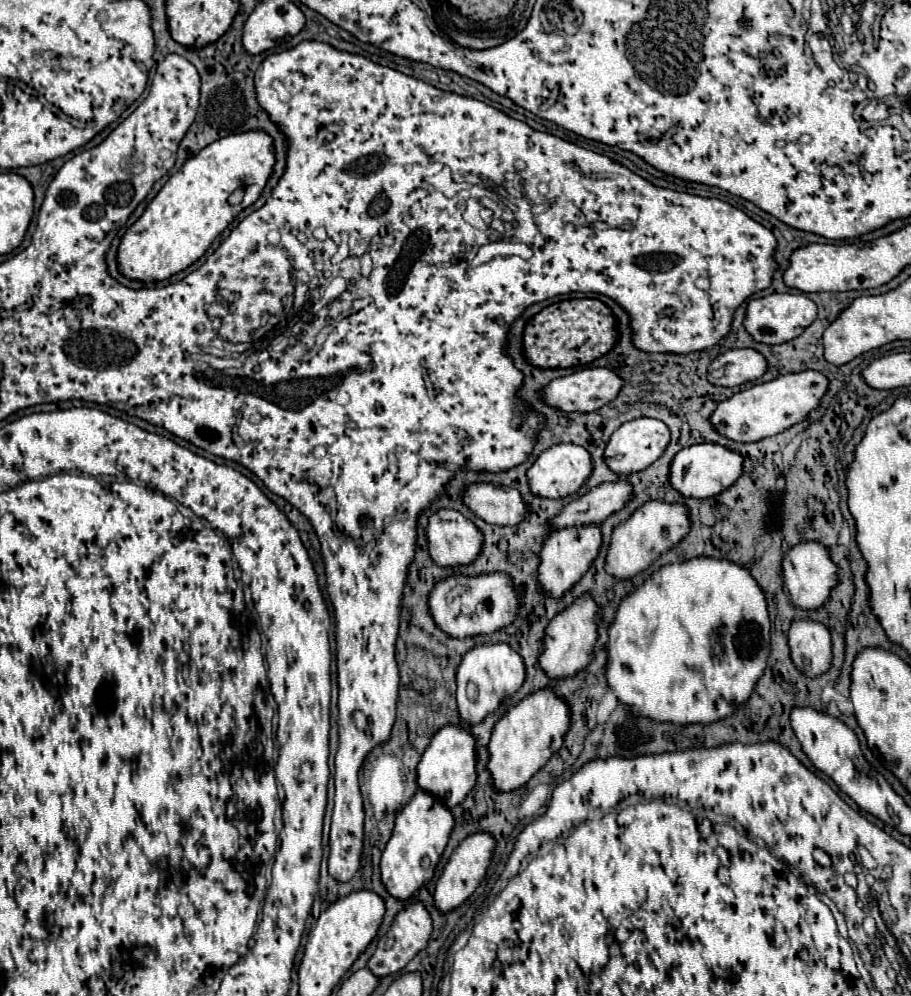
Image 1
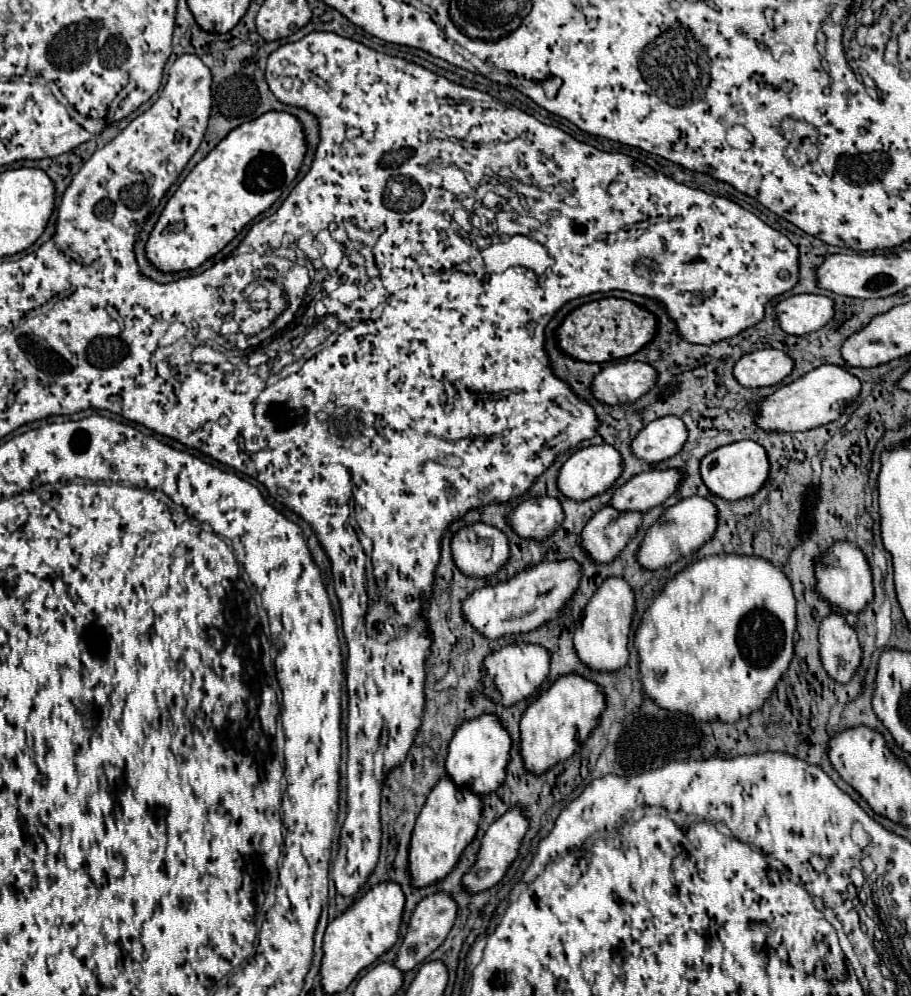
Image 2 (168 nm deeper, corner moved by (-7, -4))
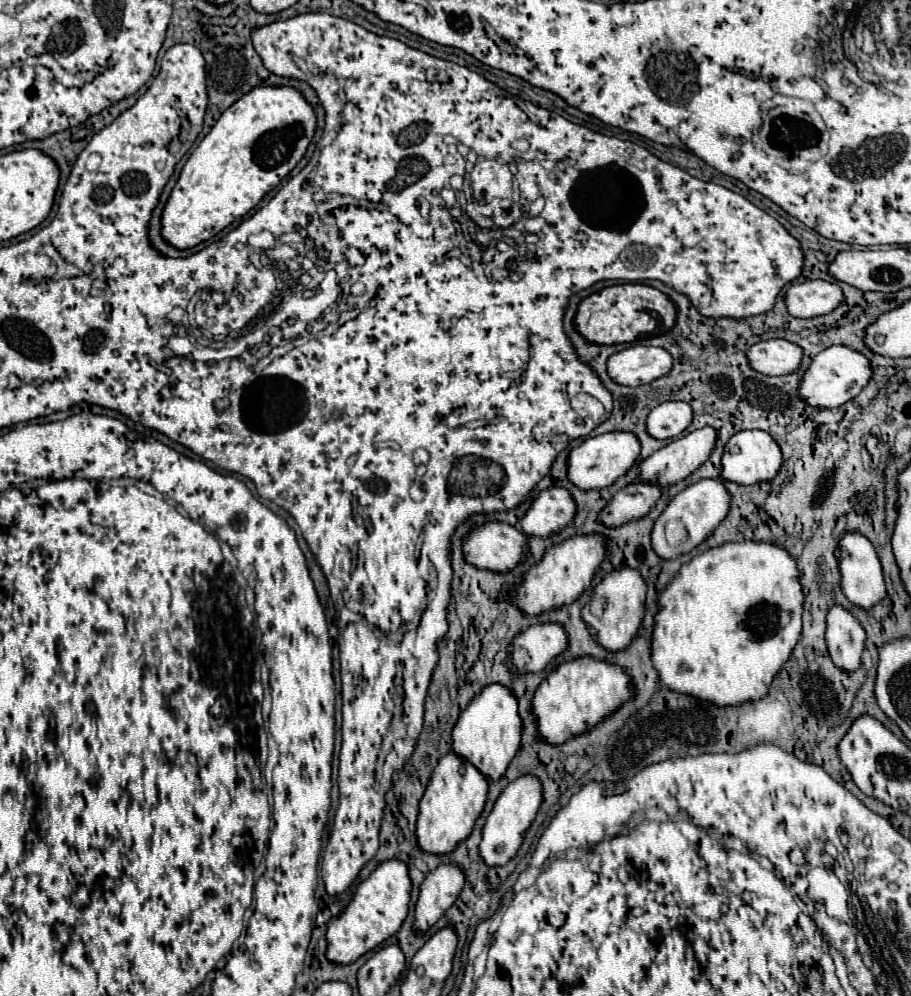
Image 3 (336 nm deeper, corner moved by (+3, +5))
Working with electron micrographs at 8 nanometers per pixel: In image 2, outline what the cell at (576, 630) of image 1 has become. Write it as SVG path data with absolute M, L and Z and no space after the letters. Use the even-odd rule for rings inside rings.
M620 577L606 579L584 607L584 617L574 629L574 651L578 659L594 671L616 671L628 661L628 631L634 613L634 593Z

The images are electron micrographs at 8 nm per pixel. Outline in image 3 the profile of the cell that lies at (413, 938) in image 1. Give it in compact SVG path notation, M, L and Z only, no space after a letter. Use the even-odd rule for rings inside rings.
M440 864L434 872L430 872L420 886L414 930L426 932L432 924L436 924L442 914L456 902L464 884L466 876L458 864Z

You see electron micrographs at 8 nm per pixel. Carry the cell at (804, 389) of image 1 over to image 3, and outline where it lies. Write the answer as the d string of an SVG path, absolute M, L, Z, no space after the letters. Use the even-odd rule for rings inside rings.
M830 346L824 352L820 352L812 360L810 368L806 370L802 384L800 384L800 398L818 408L842 406L848 400L856 398L866 388L870 378L872 378L872 366L864 354L848 346Z

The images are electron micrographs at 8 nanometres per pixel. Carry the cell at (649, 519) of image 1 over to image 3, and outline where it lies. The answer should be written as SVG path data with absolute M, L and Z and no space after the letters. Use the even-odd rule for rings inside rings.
M700 480L688 488L684 488L680 494L676 494L670 504L666 506L666 510L660 514L660 518L656 520L654 524L654 530L652 530L652 548L656 550L656 554L660 558L678 558L682 554L688 554L692 552L698 544L702 544L714 530L716 526L726 518L730 510L730 492L728 488L724 486L722 480ZM672 518L680 518L688 530L688 536L686 536L686 542L680 544L678 548L672 548L668 542L666 542L666 534L664 534L664 528L668 524L668 520Z

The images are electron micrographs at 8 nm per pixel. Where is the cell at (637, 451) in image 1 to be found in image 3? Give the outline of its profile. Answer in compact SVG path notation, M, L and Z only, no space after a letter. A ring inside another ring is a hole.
M664 402L648 414L648 432L654 438L676 438L692 422L692 406L686 402Z

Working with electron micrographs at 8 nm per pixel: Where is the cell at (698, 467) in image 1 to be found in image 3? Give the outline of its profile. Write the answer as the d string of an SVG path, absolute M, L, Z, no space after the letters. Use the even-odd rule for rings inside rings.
M742 430L730 438L722 458L722 478L738 484L770 482L782 466L782 450L778 442L764 430Z

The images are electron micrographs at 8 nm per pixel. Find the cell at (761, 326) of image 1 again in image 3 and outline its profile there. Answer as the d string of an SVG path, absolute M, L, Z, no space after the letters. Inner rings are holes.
M808 280L804 284L792 284L786 292L788 312L796 318L814 318L832 312L844 300L842 288L826 280Z

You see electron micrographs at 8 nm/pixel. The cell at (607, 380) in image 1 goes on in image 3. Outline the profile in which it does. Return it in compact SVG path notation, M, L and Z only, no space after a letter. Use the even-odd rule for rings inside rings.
M630 346L608 360L608 374L624 386L650 384L666 376L672 368L672 356L656 346Z

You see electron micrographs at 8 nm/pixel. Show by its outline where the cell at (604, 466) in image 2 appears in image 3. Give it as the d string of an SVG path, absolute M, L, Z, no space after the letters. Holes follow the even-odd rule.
M606 432L588 438L582 446L574 448L568 458L568 480L578 488L608 488L620 476L624 476L640 456L640 440L632 432Z

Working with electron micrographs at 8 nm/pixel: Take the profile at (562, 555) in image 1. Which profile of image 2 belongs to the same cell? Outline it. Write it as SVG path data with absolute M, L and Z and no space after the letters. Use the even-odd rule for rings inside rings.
M604 507L586 523L580 535L582 549L592 563L610 563L630 541L640 525L642 513L618 513Z

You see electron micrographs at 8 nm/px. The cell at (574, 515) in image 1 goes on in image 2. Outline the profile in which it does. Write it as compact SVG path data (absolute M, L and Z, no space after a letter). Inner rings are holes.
M678 469L640 473L618 487L608 505L616 511L648 511L656 505L662 505L674 493L678 481Z

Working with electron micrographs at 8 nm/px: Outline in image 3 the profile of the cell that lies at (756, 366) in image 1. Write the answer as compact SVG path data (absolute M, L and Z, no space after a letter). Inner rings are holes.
M766 340L748 350L748 360L766 376L784 376L800 368L802 348L788 340Z

